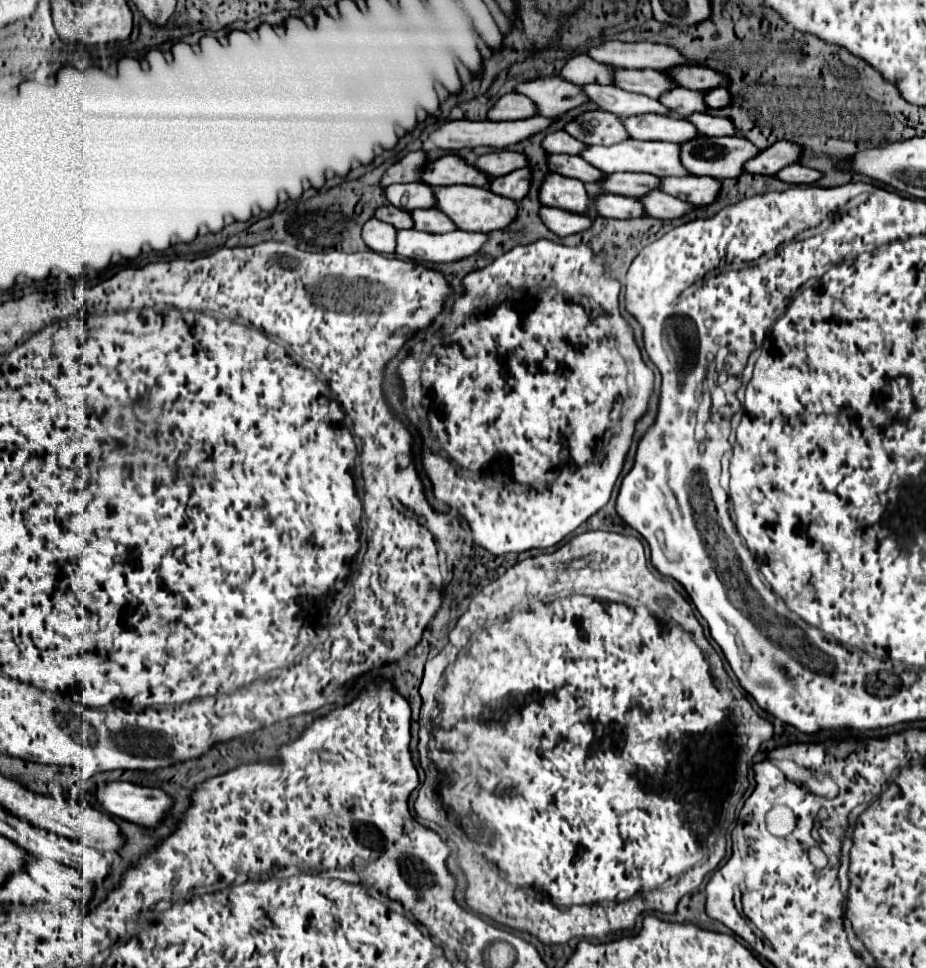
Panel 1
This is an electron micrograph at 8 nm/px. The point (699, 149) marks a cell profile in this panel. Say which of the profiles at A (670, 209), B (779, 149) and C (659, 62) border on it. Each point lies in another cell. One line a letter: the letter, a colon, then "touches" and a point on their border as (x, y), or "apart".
A: apart
B: touches (749, 160)
C: apart

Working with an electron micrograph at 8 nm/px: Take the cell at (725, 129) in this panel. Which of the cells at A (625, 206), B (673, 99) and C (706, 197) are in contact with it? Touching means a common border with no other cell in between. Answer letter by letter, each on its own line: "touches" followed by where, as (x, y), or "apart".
A: apart
B: touches (695, 112)
C: apart

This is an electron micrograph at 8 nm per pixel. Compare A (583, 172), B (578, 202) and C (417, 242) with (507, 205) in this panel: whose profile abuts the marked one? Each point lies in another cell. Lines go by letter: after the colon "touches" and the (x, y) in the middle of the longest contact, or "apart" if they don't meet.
A: apart
B: apart
C: touches (472, 231)

